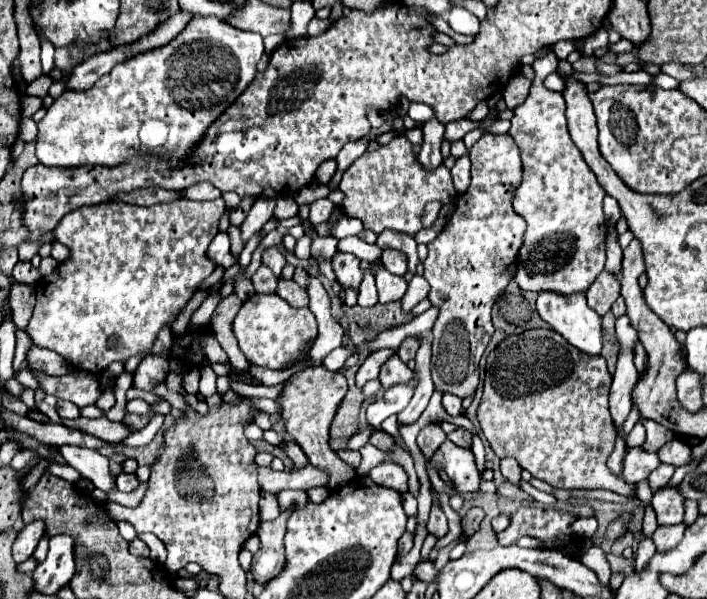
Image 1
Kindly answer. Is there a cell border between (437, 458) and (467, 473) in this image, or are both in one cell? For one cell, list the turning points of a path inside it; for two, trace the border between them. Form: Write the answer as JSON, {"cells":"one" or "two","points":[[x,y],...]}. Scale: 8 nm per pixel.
{"cells":"one","points":[[453,466]]}

